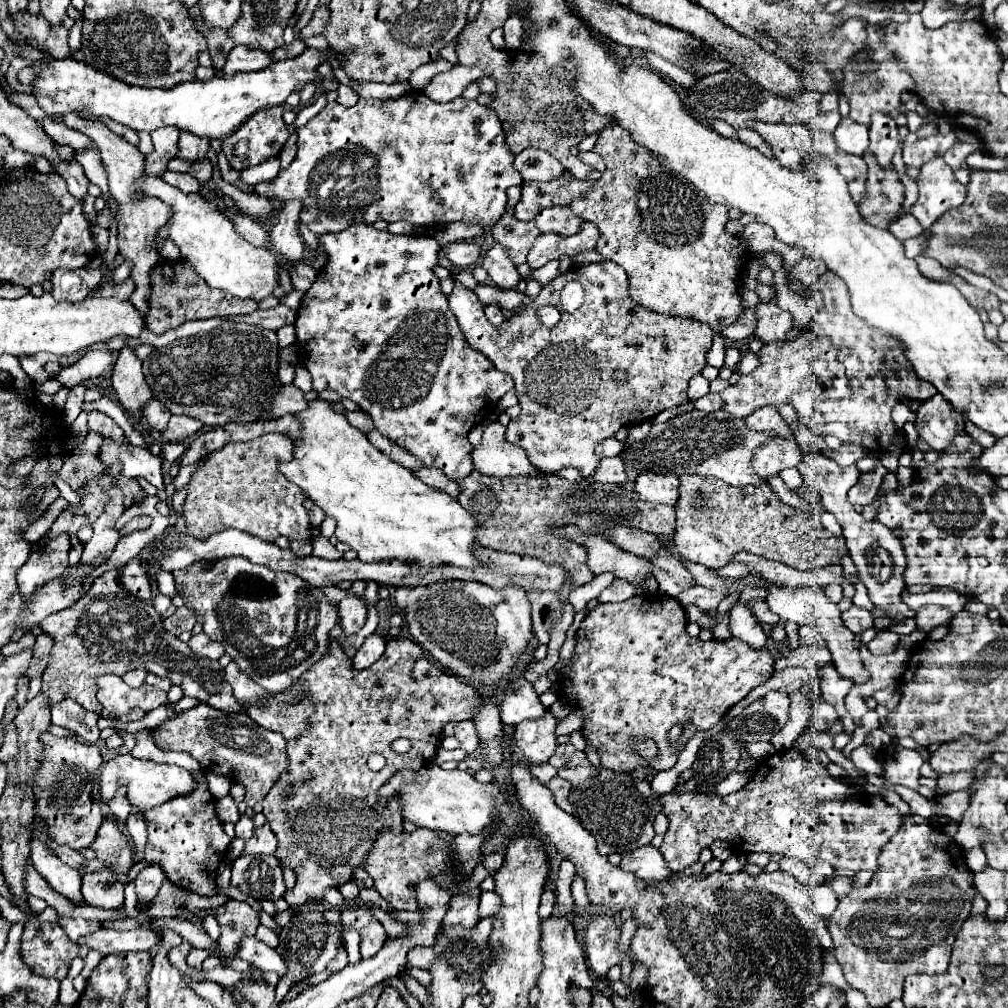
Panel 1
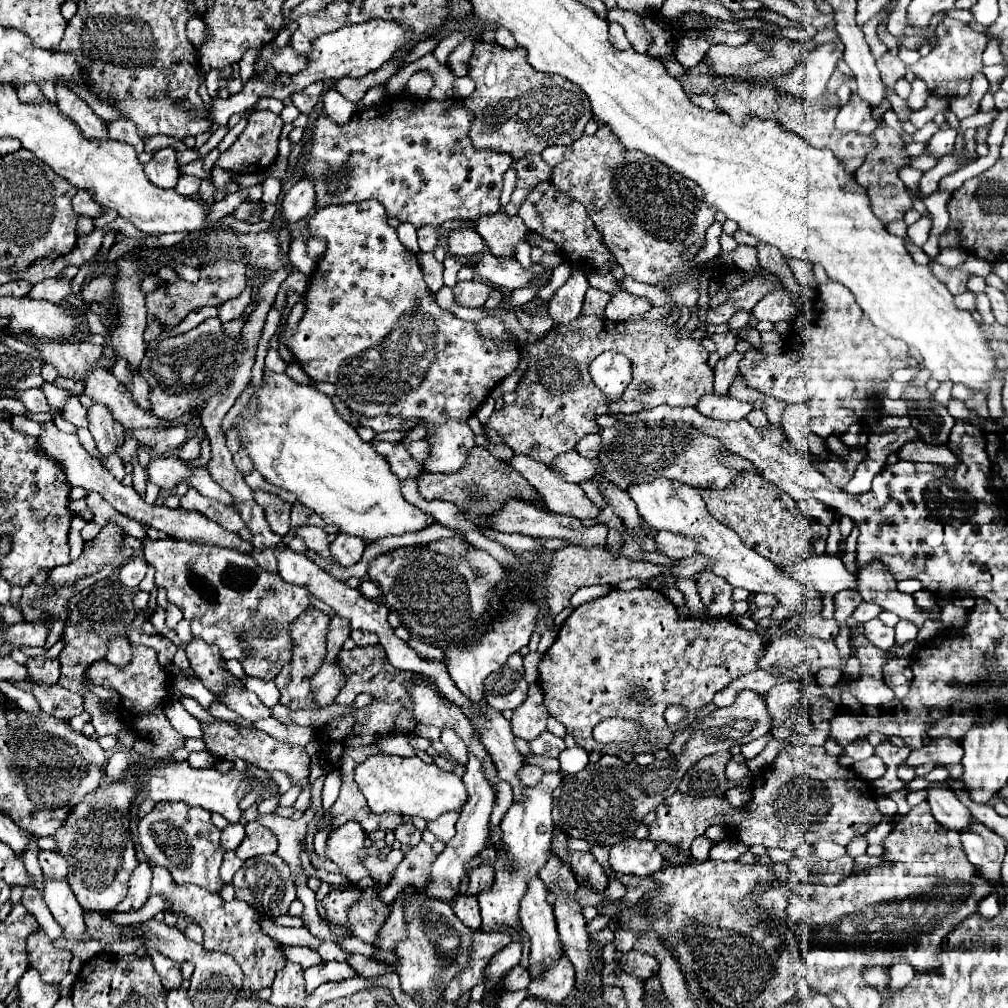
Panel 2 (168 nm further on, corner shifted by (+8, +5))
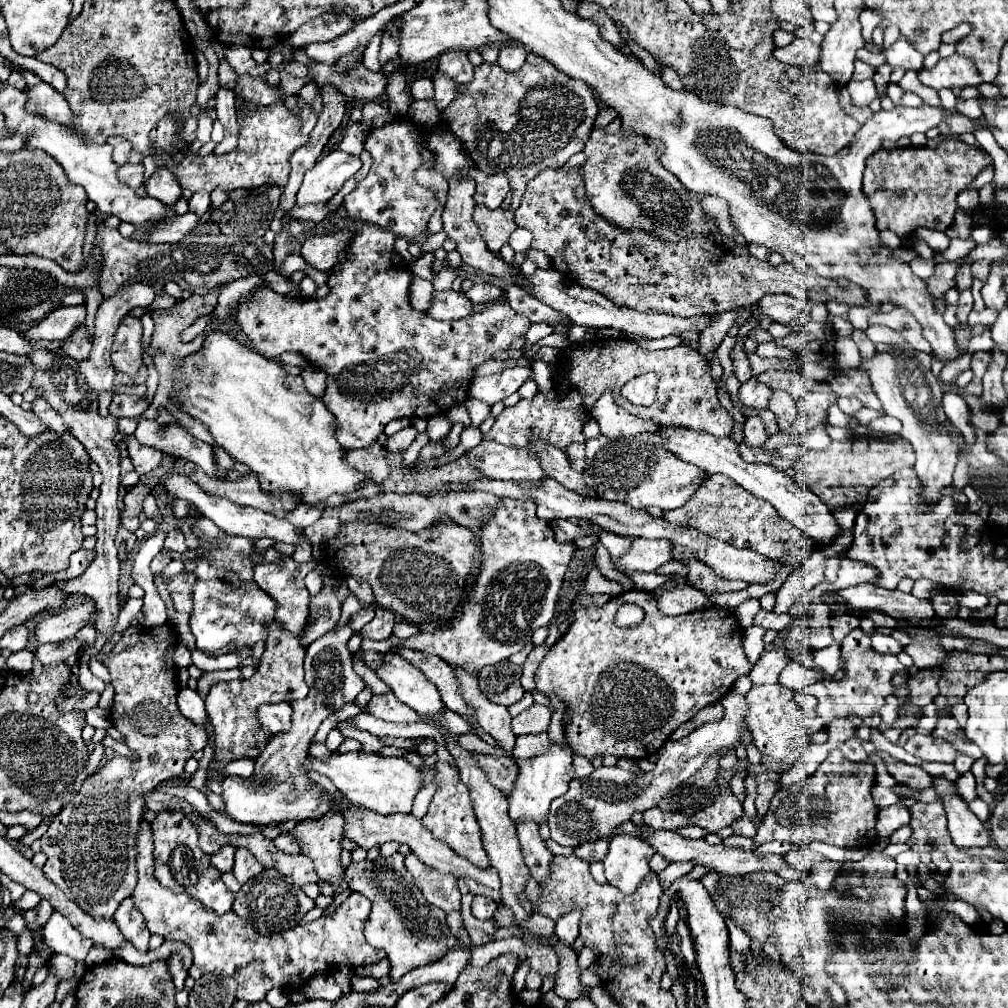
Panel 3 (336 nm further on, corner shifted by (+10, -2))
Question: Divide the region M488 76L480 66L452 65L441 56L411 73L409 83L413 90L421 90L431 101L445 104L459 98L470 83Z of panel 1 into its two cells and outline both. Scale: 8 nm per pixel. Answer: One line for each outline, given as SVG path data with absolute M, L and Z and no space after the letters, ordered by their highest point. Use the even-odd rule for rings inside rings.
M440 56L435 61L431 61L431 63L428 64L426 63L411 73L408 82L413 90L423 91L435 75L450 71L453 67L454 65Z
M456 64L450 71L435 75L422 92L435 103L449 103L459 98L470 83L485 76L488 72L483 67Z

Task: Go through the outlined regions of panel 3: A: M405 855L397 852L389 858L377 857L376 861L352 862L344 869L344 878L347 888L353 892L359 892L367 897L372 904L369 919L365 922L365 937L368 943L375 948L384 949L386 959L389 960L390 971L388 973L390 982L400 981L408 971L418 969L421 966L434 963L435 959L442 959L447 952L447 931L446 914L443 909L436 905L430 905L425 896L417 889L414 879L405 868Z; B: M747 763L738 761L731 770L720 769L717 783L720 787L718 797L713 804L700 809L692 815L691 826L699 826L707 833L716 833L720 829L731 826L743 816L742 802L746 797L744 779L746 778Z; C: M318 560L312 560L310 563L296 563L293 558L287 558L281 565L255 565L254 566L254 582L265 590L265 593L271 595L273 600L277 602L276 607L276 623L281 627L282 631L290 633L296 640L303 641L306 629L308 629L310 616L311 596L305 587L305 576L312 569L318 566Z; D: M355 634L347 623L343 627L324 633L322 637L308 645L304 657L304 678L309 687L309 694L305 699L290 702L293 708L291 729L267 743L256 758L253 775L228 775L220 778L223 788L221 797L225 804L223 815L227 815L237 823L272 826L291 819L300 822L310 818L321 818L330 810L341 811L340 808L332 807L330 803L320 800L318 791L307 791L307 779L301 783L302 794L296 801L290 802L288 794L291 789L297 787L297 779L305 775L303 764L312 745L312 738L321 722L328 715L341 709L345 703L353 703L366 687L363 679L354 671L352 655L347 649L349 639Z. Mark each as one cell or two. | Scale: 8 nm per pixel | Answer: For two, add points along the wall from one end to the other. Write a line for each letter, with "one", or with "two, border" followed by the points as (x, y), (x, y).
A: one
B: two, border (745, 772), (739, 770), (727, 783), (731, 792), (741, 802)
C: one
D: one

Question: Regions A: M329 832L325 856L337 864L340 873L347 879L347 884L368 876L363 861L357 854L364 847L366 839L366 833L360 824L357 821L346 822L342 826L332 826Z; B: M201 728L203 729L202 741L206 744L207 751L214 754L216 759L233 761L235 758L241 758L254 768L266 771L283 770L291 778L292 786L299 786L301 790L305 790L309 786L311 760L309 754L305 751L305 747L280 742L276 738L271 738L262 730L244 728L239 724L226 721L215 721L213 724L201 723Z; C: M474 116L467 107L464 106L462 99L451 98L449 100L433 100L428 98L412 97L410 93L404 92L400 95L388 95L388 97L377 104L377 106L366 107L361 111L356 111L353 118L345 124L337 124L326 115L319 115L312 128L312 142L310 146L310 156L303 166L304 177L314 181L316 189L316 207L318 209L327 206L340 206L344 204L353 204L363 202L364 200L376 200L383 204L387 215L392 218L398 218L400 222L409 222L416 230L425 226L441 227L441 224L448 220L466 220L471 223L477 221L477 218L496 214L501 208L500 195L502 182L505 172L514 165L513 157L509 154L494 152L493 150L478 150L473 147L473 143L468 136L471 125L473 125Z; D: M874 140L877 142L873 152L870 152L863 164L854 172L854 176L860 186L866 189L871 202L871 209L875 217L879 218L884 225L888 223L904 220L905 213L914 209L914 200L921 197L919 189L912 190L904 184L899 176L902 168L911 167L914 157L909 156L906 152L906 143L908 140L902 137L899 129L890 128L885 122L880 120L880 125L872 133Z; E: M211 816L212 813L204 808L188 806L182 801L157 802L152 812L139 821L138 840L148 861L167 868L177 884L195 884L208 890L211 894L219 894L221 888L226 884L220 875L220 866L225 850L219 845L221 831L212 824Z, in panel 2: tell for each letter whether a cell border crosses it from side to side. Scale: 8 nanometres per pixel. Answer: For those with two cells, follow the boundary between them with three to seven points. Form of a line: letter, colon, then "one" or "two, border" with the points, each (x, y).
A: one
B: one
C: one
D: one
E: one

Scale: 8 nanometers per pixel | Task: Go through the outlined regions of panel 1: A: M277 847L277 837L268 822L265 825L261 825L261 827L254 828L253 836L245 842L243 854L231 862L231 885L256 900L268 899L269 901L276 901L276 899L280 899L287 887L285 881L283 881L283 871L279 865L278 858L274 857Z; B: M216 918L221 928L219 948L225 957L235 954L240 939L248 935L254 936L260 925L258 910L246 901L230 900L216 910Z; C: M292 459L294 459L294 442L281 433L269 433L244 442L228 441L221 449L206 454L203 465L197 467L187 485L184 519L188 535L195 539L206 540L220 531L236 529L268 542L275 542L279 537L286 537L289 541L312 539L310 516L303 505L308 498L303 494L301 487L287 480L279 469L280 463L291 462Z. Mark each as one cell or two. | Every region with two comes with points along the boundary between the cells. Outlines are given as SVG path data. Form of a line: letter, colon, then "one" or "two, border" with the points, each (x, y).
A: two, border (243, 854), (258, 854), (273, 855)
B: one
C: one

